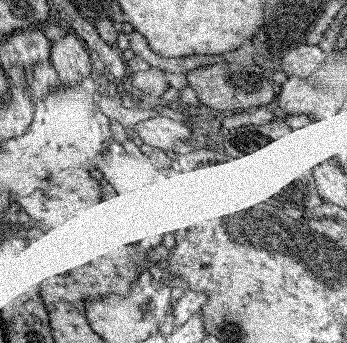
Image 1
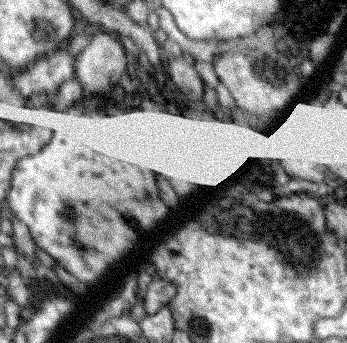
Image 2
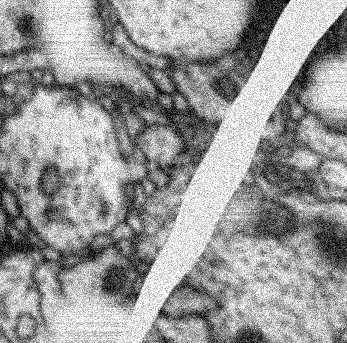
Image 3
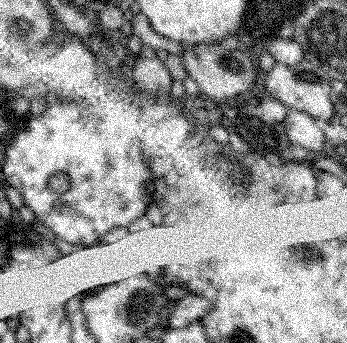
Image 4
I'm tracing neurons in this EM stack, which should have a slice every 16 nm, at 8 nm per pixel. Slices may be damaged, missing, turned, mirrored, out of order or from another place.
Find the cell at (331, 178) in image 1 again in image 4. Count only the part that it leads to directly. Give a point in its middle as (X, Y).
(302, 128)

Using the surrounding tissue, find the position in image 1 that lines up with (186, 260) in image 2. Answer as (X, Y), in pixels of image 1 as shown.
(216, 269)

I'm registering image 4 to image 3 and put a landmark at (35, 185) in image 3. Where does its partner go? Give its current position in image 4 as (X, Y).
(41, 184)

